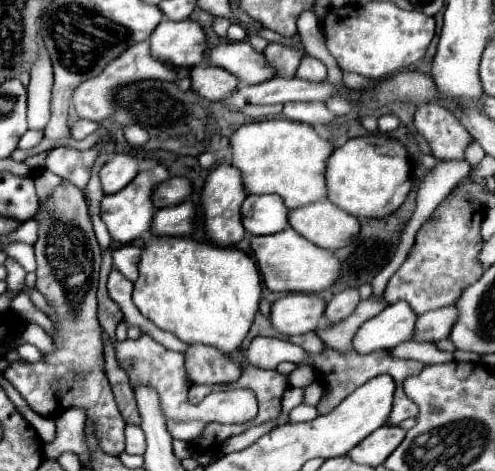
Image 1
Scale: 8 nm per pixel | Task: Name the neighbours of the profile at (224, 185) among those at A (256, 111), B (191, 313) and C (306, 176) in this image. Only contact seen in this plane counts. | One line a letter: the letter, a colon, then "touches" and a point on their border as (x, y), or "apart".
A: apart
B: touches (219, 245)
C: touches (241, 175)

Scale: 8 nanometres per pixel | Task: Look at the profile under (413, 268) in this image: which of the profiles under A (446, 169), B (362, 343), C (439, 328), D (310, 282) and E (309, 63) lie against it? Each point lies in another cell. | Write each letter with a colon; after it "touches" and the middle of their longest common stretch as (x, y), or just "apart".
A: touches (413, 244)
B: touches (406, 303)
C: touches (435, 309)
D: apart
E: apart

